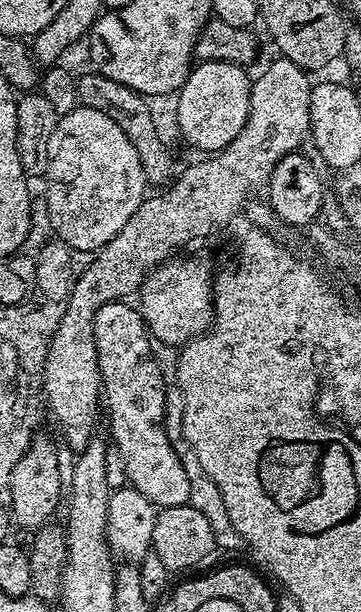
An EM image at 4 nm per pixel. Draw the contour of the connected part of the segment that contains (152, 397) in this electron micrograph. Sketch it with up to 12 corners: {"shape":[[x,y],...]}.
{"shape":[[140,308],[95,315],[103,403],[128,484],[161,509],[191,483]]}

